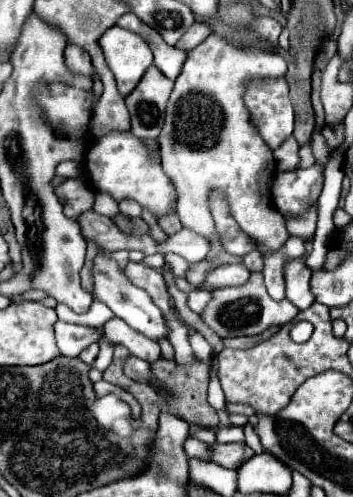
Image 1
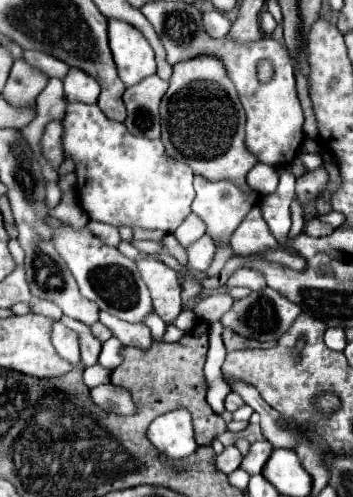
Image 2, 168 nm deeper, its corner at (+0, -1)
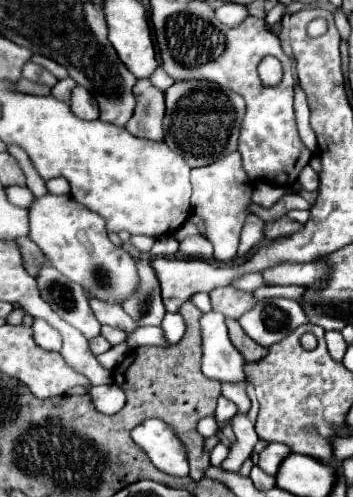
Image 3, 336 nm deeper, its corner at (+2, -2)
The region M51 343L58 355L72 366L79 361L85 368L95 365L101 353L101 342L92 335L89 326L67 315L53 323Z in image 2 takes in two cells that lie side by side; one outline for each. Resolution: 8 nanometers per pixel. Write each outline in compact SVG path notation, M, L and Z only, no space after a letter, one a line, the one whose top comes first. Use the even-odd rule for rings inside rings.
M62 315L59 321L66 327L72 328L74 332L78 333L79 347L81 351L80 361L85 365L85 368L97 364L101 353L101 342L92 335L89 326L85 323L78 322L78 320L72 319L67 315Z
M55 321L52 325L51 343L58 355L72 366L76 366L81 360L78 333L66 327L61 321Z

